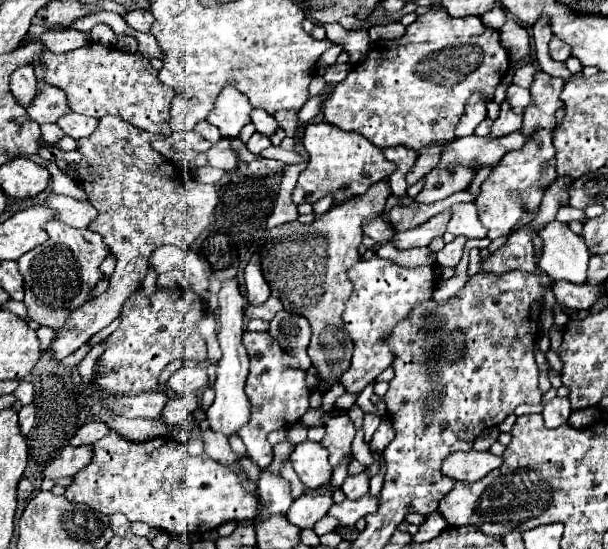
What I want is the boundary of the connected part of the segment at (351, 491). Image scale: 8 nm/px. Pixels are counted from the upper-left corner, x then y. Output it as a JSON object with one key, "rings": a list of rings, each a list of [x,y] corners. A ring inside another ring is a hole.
{"rings":[[[360,472],[360,474],[352,474],[352,476],[346,476],[344,484],[342,484],[342,490],[346,494],[346,498],[362,498],[364,494],[368,494],[368,474],[366,472]]]}

